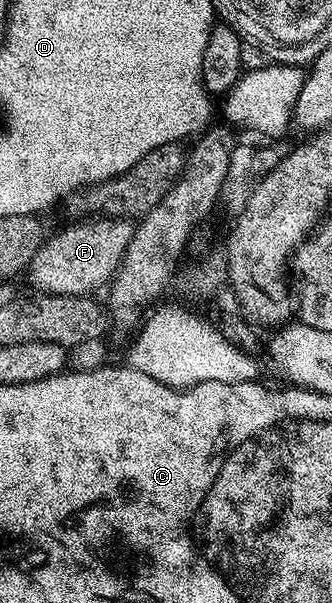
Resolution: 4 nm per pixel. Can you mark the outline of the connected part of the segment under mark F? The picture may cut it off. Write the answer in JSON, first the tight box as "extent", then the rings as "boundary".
{"extent":[27,217,134,296],"boundary":[[[89,217],[73,222],[77,223],[63,228],[54,239],[46,238],[29,263],[27,276],[34,292],[92,296],[97,293],[93,291],[104,288],[116,276],[131,243],[134,224],[128,218],[114,217]]]}

